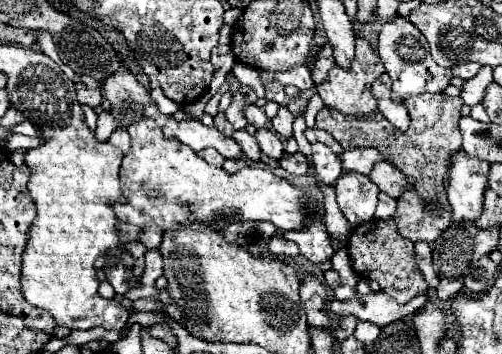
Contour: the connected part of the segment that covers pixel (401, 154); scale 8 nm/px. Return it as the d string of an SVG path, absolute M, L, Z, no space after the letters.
M421 93L417 97L405 99L405 107L411 115L409 131L401 133L377 111L373 117L345 117L335 109L323 107L317 113L317 127L329 131L345 149L355 147L377 147L395 167L399 167L413 183L405 195L397 201L397 215L393 217L399 233L417 243L433 243L451 225L451 207L447 203L445 181L449 179L451 157L461 151L461 131L459 131L459 109L461 97L449 97L445 93Z

